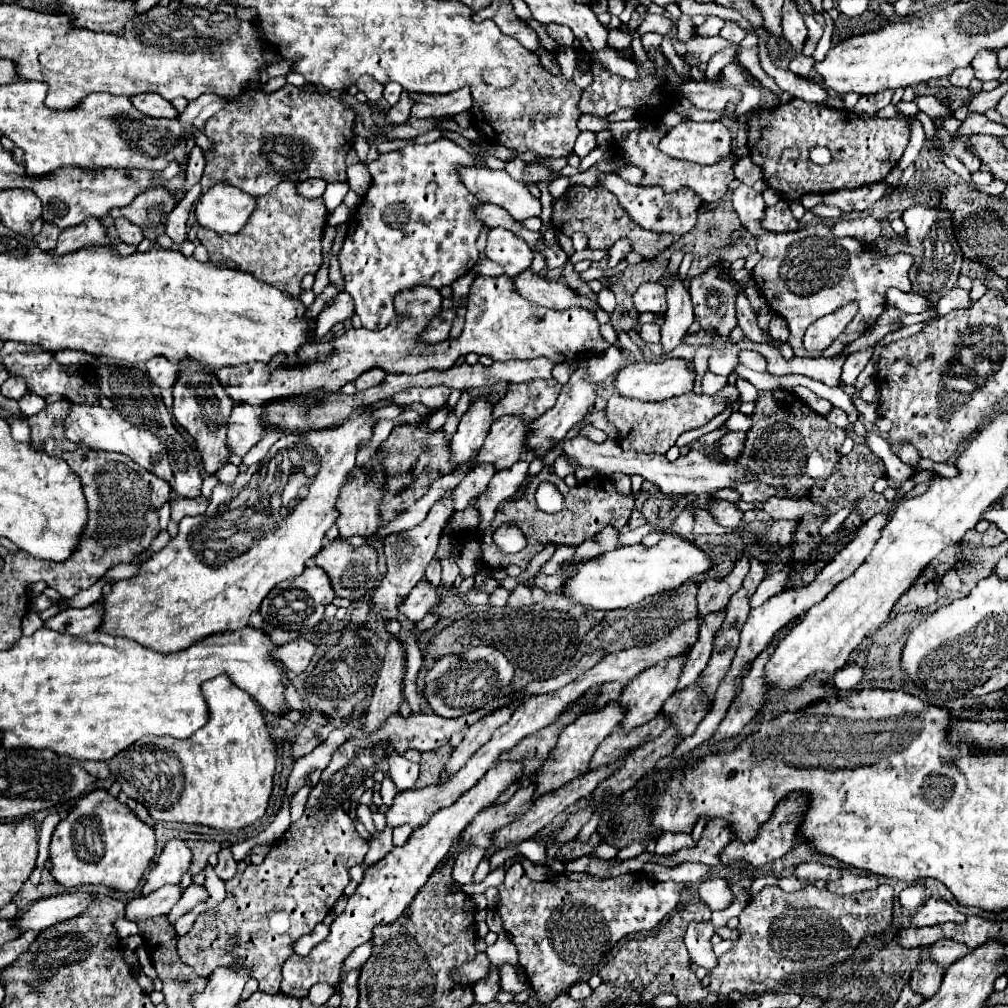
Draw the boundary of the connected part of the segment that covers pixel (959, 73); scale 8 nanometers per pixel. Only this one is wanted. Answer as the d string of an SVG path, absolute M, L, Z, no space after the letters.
M965 67L965 69L957 69L955 75L949 75L949 83L951 87L967 87L973 79L973 69Z

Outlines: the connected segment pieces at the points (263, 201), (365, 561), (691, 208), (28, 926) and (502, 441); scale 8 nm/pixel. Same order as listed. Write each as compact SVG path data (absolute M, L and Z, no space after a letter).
M283 181L277 187L273 187L271 193L257 197L257 207L253 211L253 215L247 219L245 227L237 233L231 235L224 233L219 235L214 231L199 226L197 238L207 247L207 253L211 255L211 261L221 261L221 259L231 259L239 265L239 269L249 271L251 275L255 275L259 281L269 283L281 291L287 291L293 297L301 295L301 279L305 275L315 275L321 265L323 265L323 249L321 249L321 237L323 237L323 229L327 225L327 211L321 199L305 199L297 193L297 185L293 181Z
M341 539L325 543L325 547L315 557L315 565L325 569L325 573L331 577L335 595L337 597L347 597L351 601L359 601L369 591L373 591L377 575L379 575L379 571L377 571L377 551L371 545L353 547L345 541L341 541Z
M613 173L601 175L601 183L605 189L609 189L611 193L617 195L621 207L625 207L625 211L633 217L633 221L639 223L641 227L649 229L649 231L669 233L677 239L677 237L685 235L687 231L691 231L695 221L697 221L697 209L699 209L701 201L697 199L697 195L693 191L681 189L677 193L665 193L659 187L635 187Z
M67 893L57 897L45 897L35 901L15 923L13 927L21 933L25 931L43 931L55 923L67 921L79 913L83 913L91 905L91 893Z
M501 417L491 425L491 431L477 455L477 463L491 463L495 471L509 469L525 453L525 435L529 423L515 417Z

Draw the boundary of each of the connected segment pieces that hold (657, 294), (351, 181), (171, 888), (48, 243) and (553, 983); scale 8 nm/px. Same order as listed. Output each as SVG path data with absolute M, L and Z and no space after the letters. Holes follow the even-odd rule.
M643 283L633 295L633 303L639 313L665 313L665 287L659 283Z
M357 163L357 165L349 165L347 167L347 185L357 193L357 195L363 195L369 187L369 171L363 163Z
M165 885L157 891L153 891L147 897L131 899L125 905L125 919L127 921L145 921L153 919L157 915L167 915L171 907L179 901L179 885Z
M45 223L43 225L43 231L39 235L35 235L35 241L37 241L37 245L43 251L51 251L55 247L55 243L57 243L57 237L59 237L59 229L55 225Z
M513 863L497 889L499 901L495 909L503 919L503 929L519 951L519 965L535 989L537 999L547 1005L575 981L595 973L601 959L617 941L639 931L655 929L661 919L679 907L679 897L687 885L675 881L661 883L643 873L611 879L587 875L577 883L565 875L557 875L535 883L525 875L521 863ZM571 939L585 939L587 943L571 943Z

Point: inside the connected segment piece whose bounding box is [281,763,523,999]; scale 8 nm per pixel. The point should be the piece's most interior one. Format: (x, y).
(388, 887)

